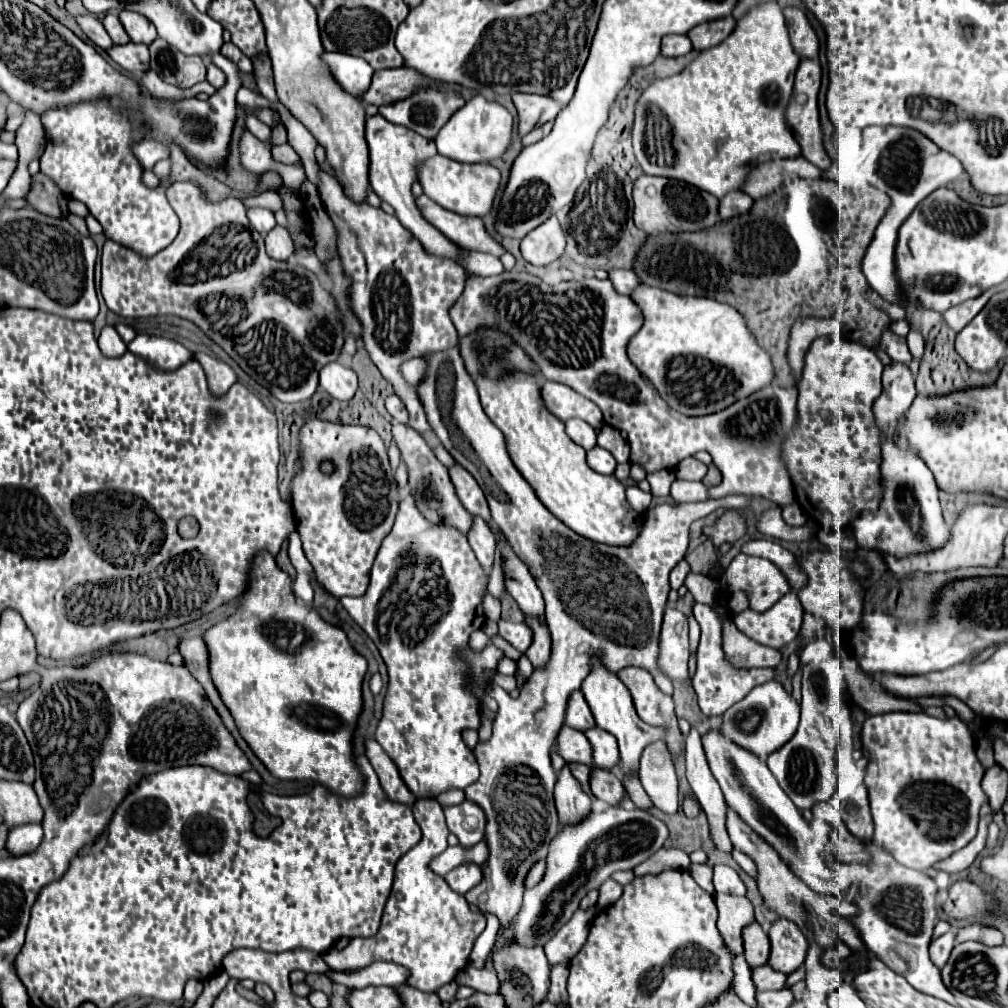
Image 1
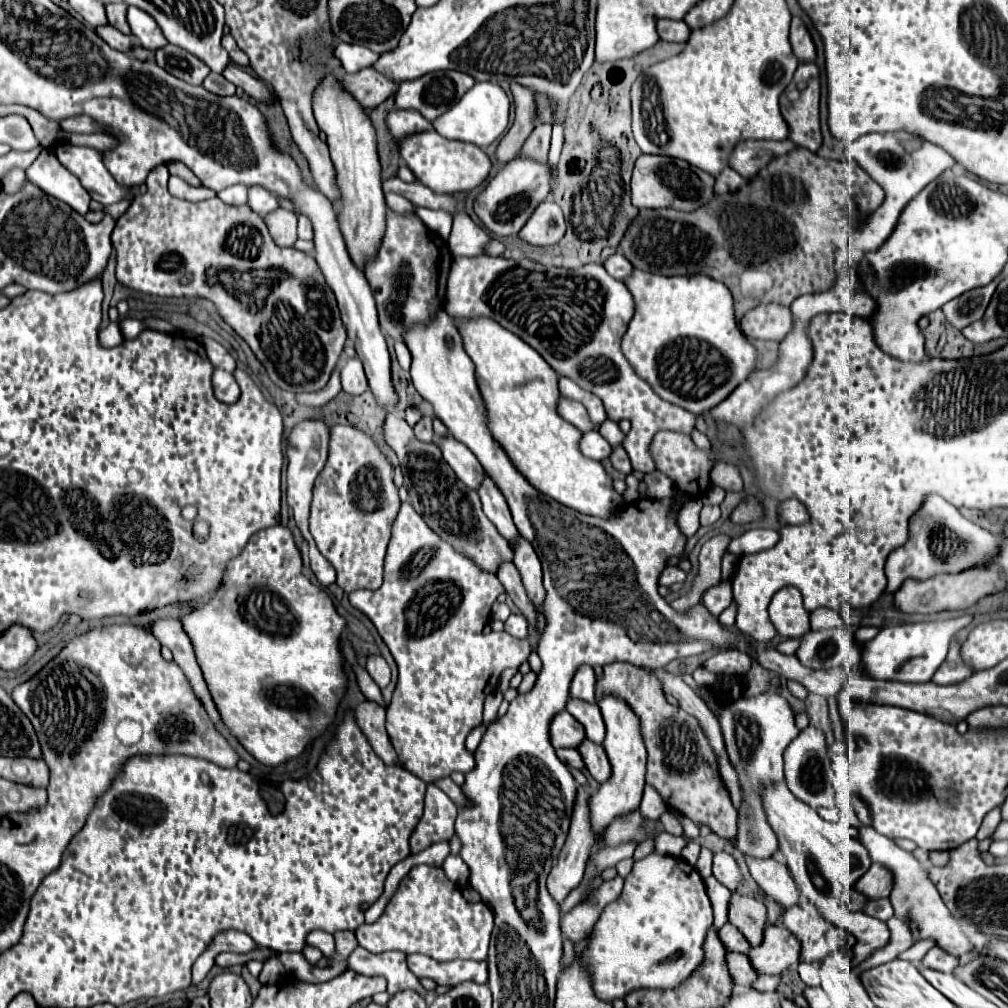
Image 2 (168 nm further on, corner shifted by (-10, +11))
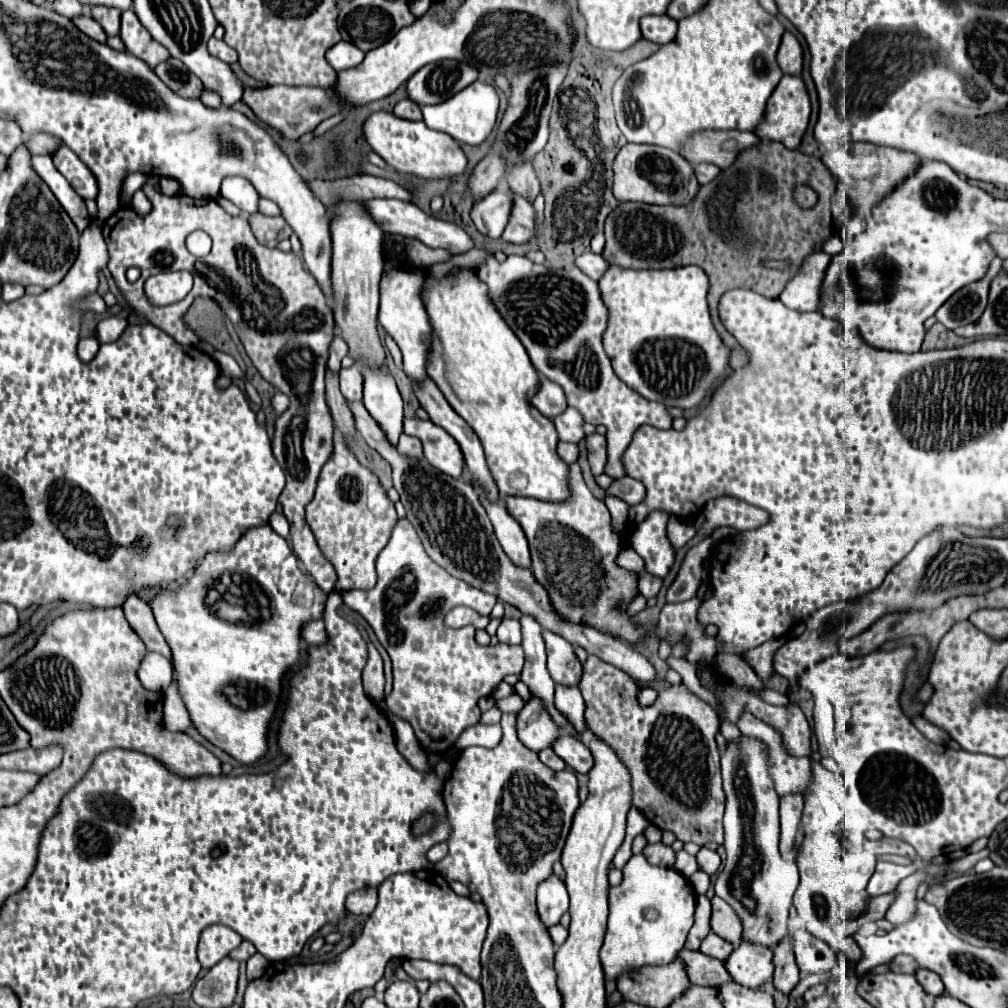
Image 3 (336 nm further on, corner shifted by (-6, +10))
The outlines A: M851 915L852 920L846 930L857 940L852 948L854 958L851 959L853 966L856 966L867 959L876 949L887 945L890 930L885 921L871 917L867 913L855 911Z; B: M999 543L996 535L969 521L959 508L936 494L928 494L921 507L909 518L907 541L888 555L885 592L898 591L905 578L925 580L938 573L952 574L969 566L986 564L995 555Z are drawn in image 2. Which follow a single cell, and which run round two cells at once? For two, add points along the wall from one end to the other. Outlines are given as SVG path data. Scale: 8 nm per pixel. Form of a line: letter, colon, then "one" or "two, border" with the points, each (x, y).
A: one
B: one

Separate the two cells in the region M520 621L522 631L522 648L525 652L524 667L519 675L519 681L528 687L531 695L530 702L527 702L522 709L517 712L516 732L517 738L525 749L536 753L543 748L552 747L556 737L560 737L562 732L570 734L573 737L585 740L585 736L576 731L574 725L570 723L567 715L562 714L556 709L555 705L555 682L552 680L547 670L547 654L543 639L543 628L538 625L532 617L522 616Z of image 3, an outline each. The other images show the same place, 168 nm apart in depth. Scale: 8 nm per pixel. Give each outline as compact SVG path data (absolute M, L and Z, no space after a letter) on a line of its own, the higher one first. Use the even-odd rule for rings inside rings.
M522 616L520 621L522 631L522 648L525 652L524 667L519 675L519 681L528 687L531 697L541 701L544 710L552 718L554 725L561 732L585 740L585 736L576 731L567 715L556 709L555 682L547 670L547 654L543 639L543 628L532 617Z
M531 697L530 702L517 712L516 732L521 745L536 753L543 748L552 747L556 737L560 737L562 733L554 725L552 718L549 718L541 701L535 697Z

